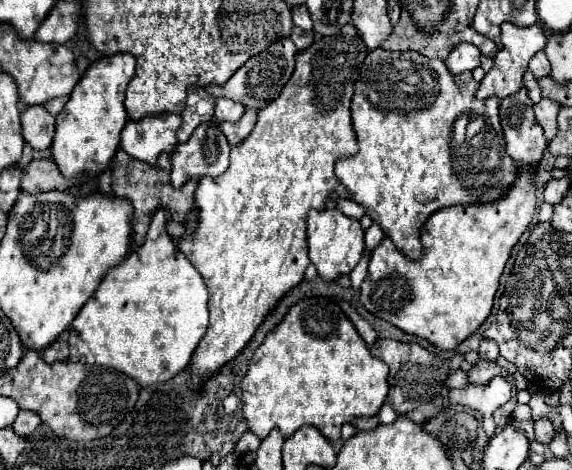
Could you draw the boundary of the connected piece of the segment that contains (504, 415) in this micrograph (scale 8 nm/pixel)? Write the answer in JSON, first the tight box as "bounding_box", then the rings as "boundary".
{"bounding_box":[493,390,517,426],"boundary":[[[513,390],[511,400],[493,412],[493,420],[495,420],[497,424],[501,424],[501,426],[507,426],[509,420],[511,420],[511,412],[513,412],[515,404],[517,404],[517,400],[515,400],[515,390]]]}

